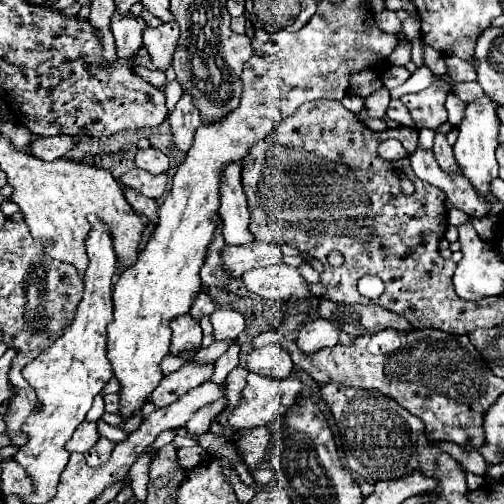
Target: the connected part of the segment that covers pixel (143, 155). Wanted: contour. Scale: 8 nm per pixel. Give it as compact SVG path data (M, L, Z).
M147 148L147 150L139 150L135 156L135 164L141 170L147 170L149 174L157 176L161 172L167 172L169 168L169 160L163 152L155 150L155 148Z

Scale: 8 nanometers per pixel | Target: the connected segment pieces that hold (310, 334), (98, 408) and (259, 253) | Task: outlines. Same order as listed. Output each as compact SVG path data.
M311 320L297 330L297 344L305 354L313 354L325 346L335 346L341 330L329 320Z
M98 394L94 398L93 406L91 410L87 413L87 416L85 418L86 421L97 421L98 419L101 419L102 414L104 413L104 401L100 394Z
M245 244L245 246L227 246L223 250L223 264L229 268L229 272L239 278L243 272L251 268L261 268L269 264L279 264L283 258L283 252L277 244Z

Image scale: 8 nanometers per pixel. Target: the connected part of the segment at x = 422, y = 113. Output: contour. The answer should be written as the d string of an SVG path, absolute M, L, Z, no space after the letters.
M429 86L423 92L417 94L405 94L401 96L401 102L411 112L411 118L417 128L439 128L443 122L447 122L447 110L445 110L445 98L447 90L439 86Z

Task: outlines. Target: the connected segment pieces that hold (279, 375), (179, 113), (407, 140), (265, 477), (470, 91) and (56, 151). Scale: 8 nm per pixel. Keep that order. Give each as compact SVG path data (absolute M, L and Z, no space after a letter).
M269 344L253 350L247 356L247 370L265 378L283 380L291 376L293 362L291 356L279 344Z
M183 94L181 100L177 102L175 110L169 114L169 124L171 124L171 134L173 134L173 142L181 152L187 152L193 144L193 136L195 136L195 128L201 126L201 116L197 112L197 108L191 104L189 100L191 96Z
M399 126L399 128L389 128L385 130L385 138L397 138L407 154L413 154L417 150L417 132L413 128L407 128L407 126Z
M256 470L250 472L251 476L254 478L257 485L267 485L273 483L277 478L276 473L272 470Z
M469 82L469 84L455 84L453 86L453 92L461 99L465 104L477 100L477 96L485 96L483 88L477 84L477 82Z
M53 136L53 138L35 138L29 144L29 152L33 152L33 156L37 156L39 160L55 160L61 158L65 152L69 152L69 148L73 148L73 138L71 136Z

